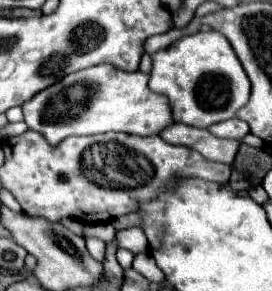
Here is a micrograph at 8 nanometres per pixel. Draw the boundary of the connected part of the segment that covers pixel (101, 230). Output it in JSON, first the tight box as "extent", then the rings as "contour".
{"extent":[84,222,116,240],"contour":[[[108,222],[108,224],[86,224],[84,226],[84,236],[96,236],[100,240],[112,240],[116,234],[114,226]]]}

